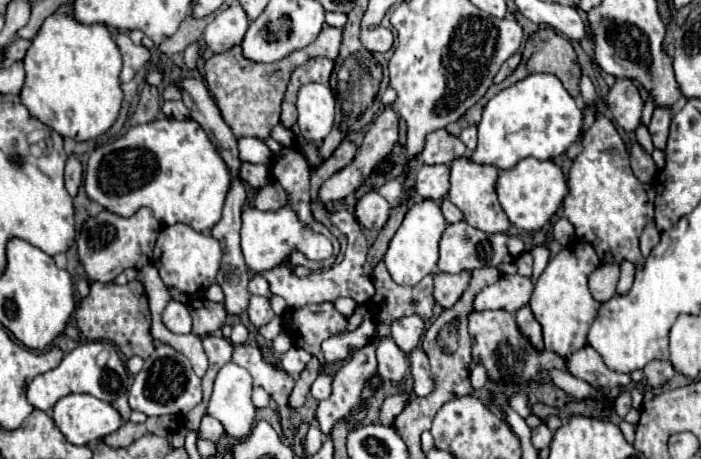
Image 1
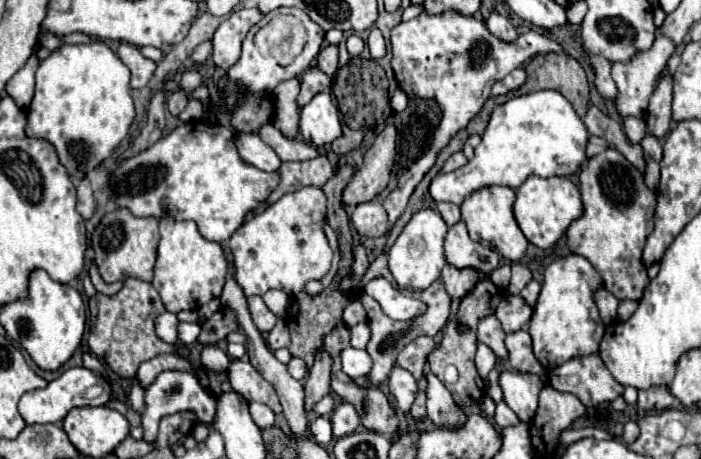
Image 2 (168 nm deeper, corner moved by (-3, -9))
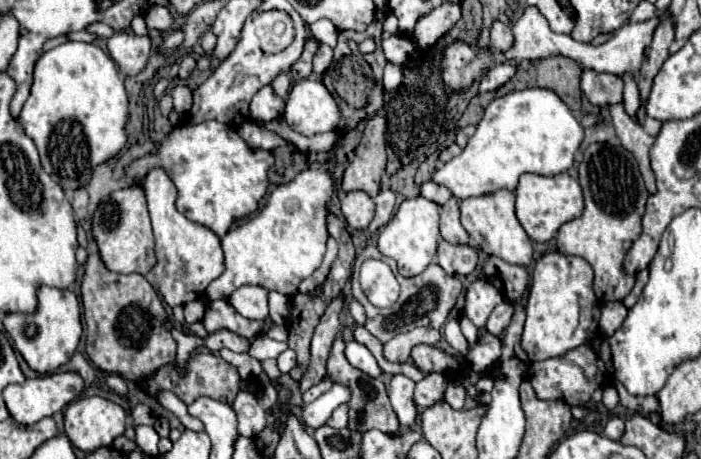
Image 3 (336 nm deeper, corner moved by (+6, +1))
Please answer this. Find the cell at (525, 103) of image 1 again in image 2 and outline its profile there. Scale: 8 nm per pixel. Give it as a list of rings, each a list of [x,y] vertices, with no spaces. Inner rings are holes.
[[[556,90],[524,94],[492,112],[474,158],[450,174],[438,174],[430,184],[430,194],[436,202],[462,204],[468,194],[480,188],[508,186],[516,190],[530,174],[540,178],[570,176],[584,162],[586,144],[588,130],[562,94]]]

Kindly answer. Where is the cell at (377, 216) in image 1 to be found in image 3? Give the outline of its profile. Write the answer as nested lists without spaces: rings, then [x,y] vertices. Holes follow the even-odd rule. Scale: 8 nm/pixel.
[[[357,190],[357,192],[347,192],[345,198],[341,200],[341,212],[353,230],[365,230],[369,222],[373,220],[375,214],[375,202],[369,194]]]

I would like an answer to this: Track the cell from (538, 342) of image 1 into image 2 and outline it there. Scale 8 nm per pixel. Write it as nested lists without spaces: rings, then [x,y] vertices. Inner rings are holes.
[[[518,330],[518,332],[514,332],[514,334],[508,334],[504,342],[506,342],[506,350],[508,350],[508,364],[510,364],[514,370],[538,374],[538,376],[546,382],[546,370],[544,370],[542,364],[534,358],[530,334],[528,334],[526,330]]]

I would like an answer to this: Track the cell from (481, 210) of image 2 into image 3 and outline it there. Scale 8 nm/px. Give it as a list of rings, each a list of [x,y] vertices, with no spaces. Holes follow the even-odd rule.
[[[497,190],[493,194],[465,198],[459,202],[461,208],[461,224],[469,232],[469,244],[479,246],[491,256],[499,256],[501,260],[517,266],[529,266],[533,248],[527,232],[521,228],[515,216],[515,200],[511,190]]]

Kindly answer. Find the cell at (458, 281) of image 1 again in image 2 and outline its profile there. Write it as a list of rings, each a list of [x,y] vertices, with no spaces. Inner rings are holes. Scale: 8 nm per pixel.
[[[446,264],[442,270],[442,280],[444,280],[446,290],[452,298],[464,298],[478,284],[480,274],[474,268],[458,270],[458,268]]]

